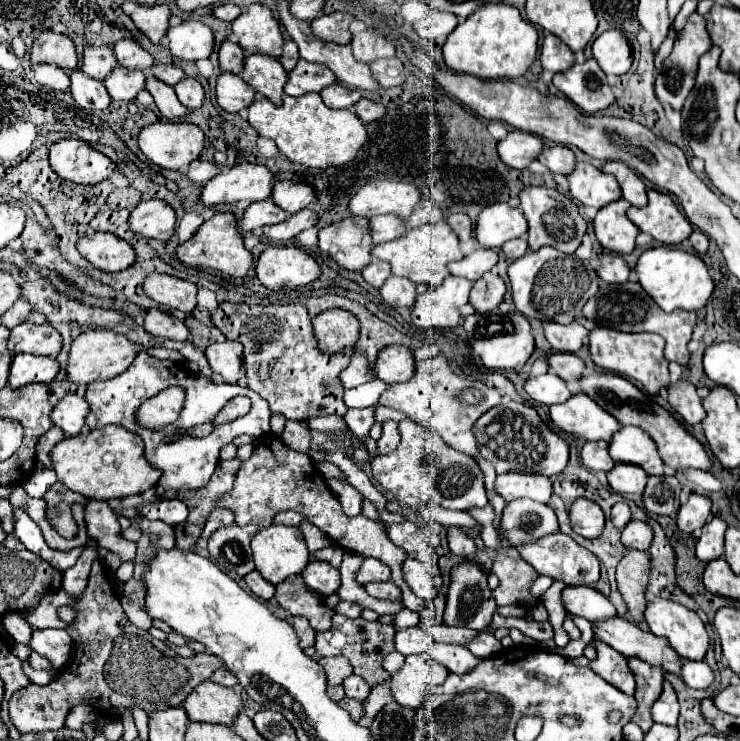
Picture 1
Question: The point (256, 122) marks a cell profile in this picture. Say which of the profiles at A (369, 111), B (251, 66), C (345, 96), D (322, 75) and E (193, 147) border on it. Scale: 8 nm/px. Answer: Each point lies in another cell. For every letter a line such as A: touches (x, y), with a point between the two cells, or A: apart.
A: touches (357, 116)
B: touches (270, 100)
C: touches (329, 106)
D: touches (302, 94)
E: apart

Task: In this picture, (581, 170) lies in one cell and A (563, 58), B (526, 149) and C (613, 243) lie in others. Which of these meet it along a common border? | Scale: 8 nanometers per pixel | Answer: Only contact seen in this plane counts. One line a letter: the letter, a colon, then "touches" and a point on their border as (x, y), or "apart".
A: apart
B: apart
C: touches (609, 202)

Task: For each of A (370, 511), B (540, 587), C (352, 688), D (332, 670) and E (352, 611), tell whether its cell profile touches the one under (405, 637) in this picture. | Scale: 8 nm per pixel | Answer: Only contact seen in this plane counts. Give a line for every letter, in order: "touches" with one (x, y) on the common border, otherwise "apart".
A: apart
B: apart
C: apart
D: apart
E: apart

